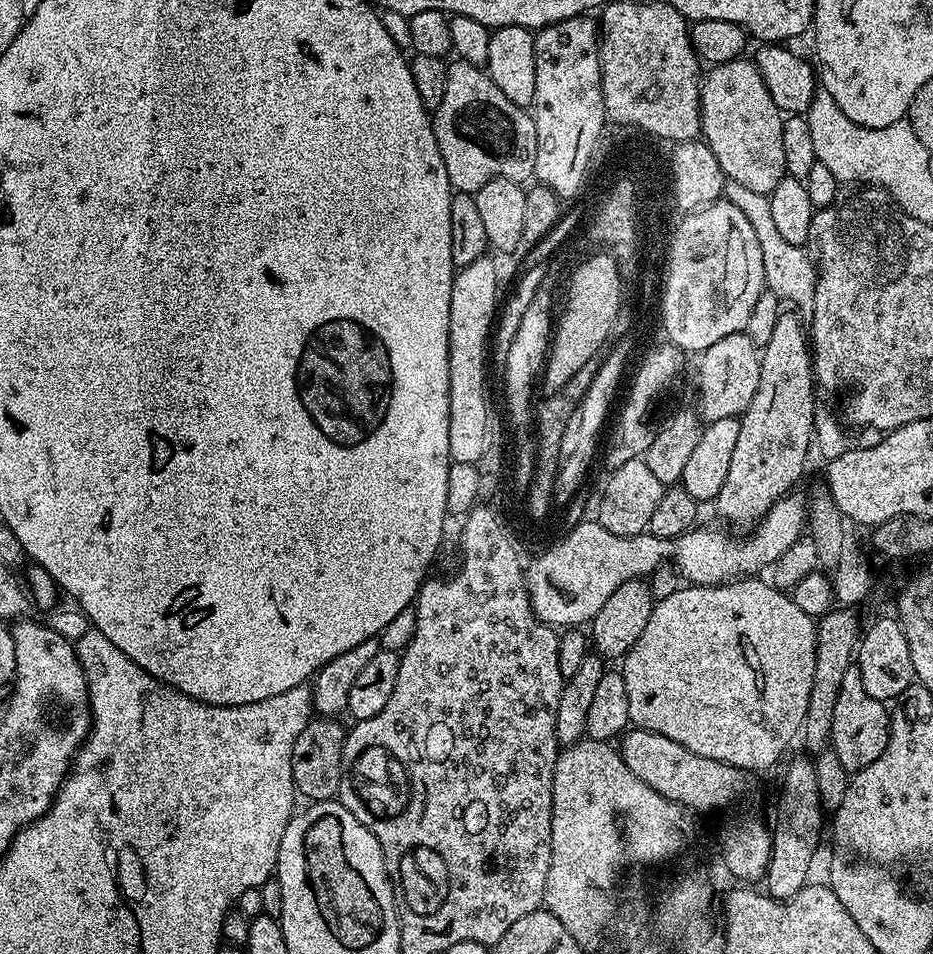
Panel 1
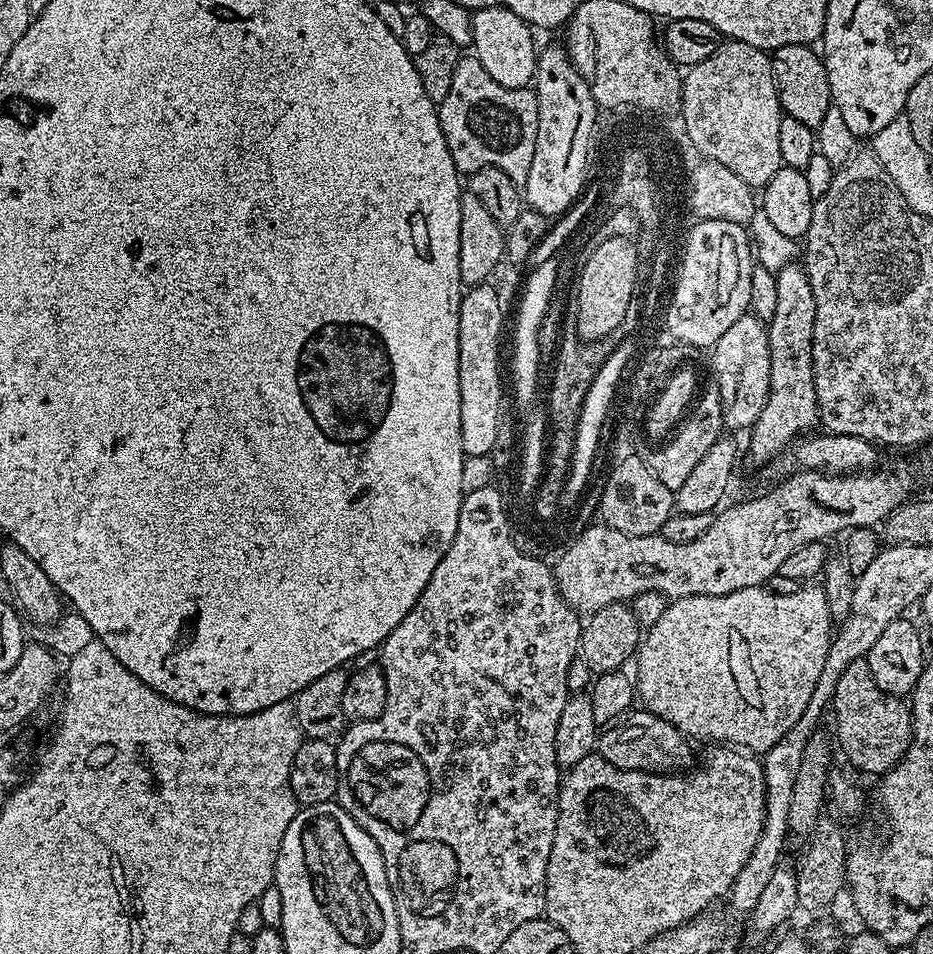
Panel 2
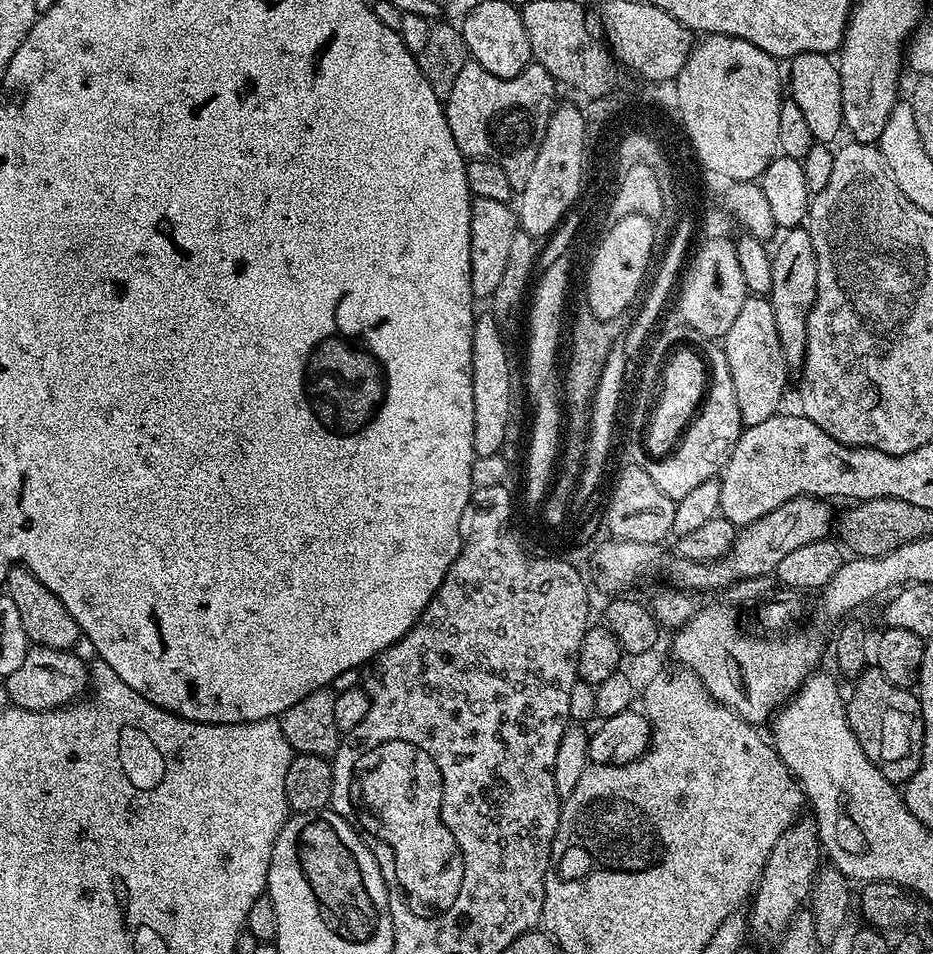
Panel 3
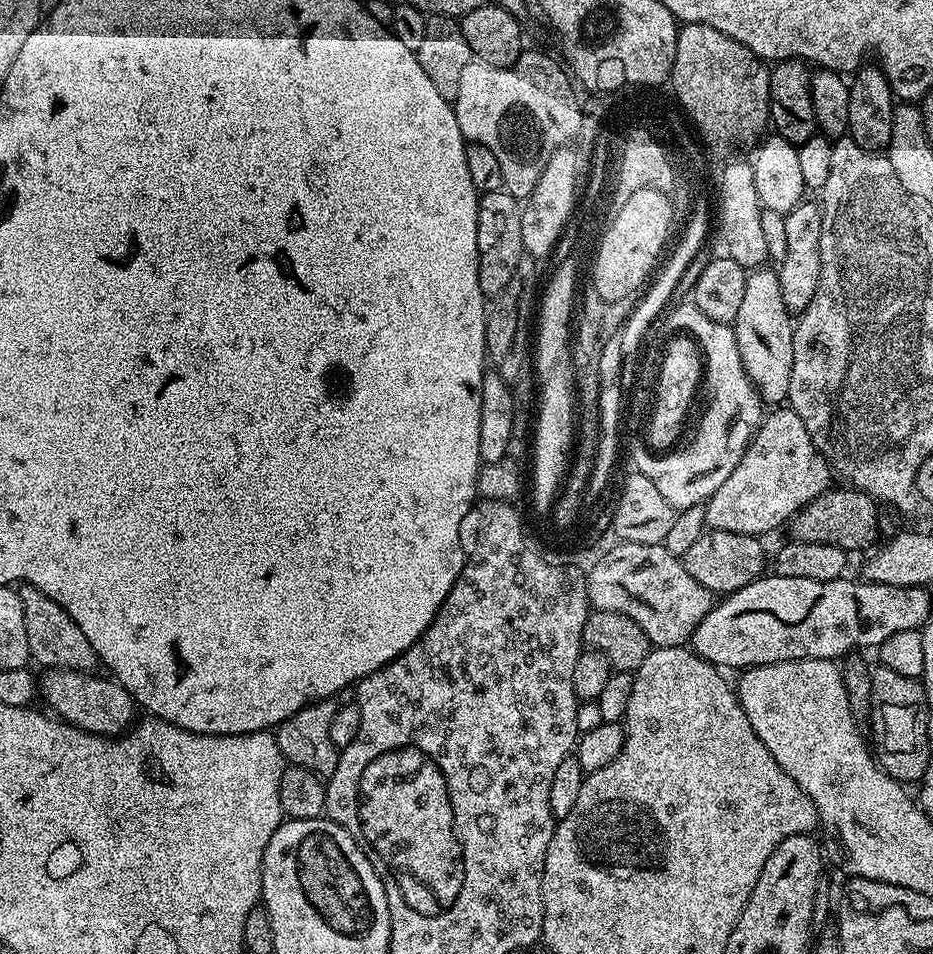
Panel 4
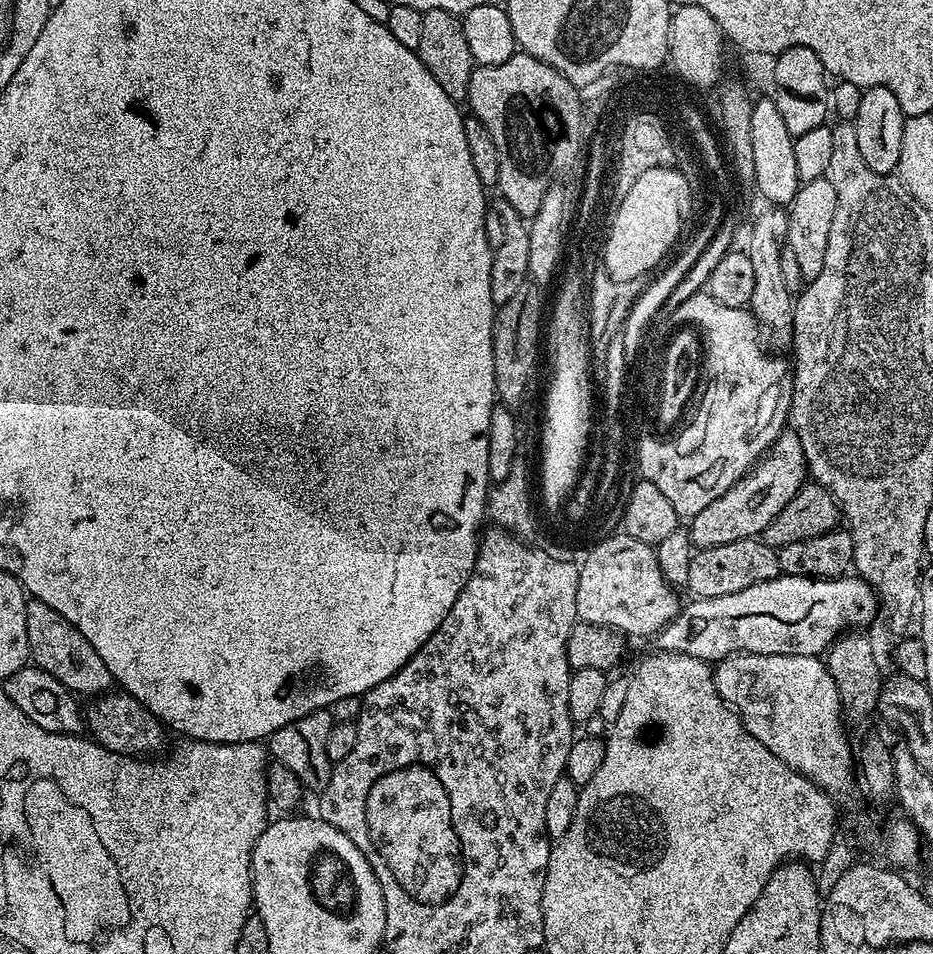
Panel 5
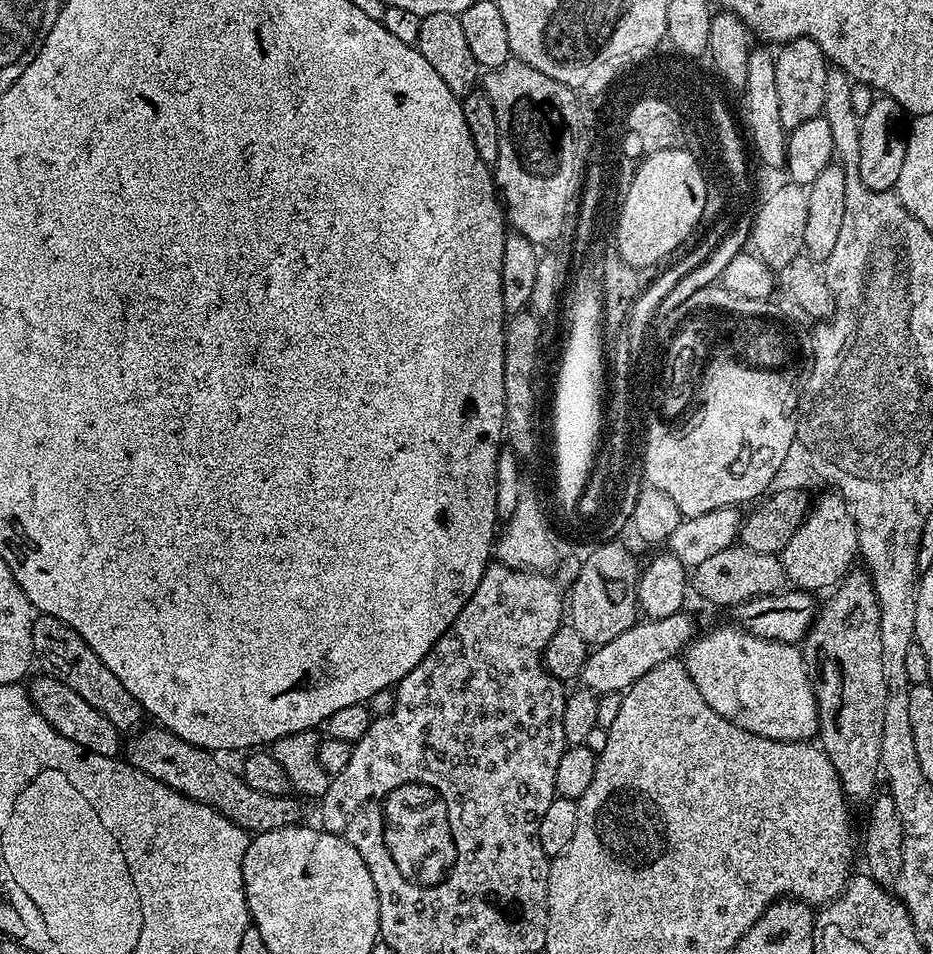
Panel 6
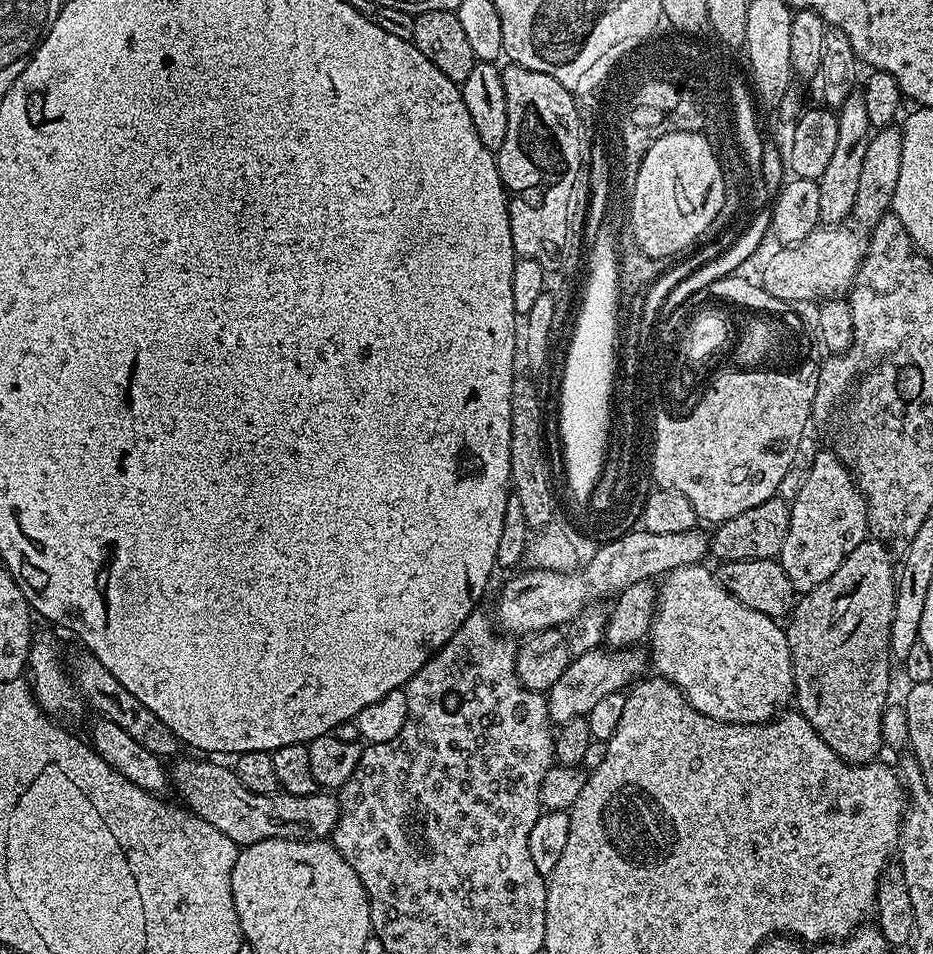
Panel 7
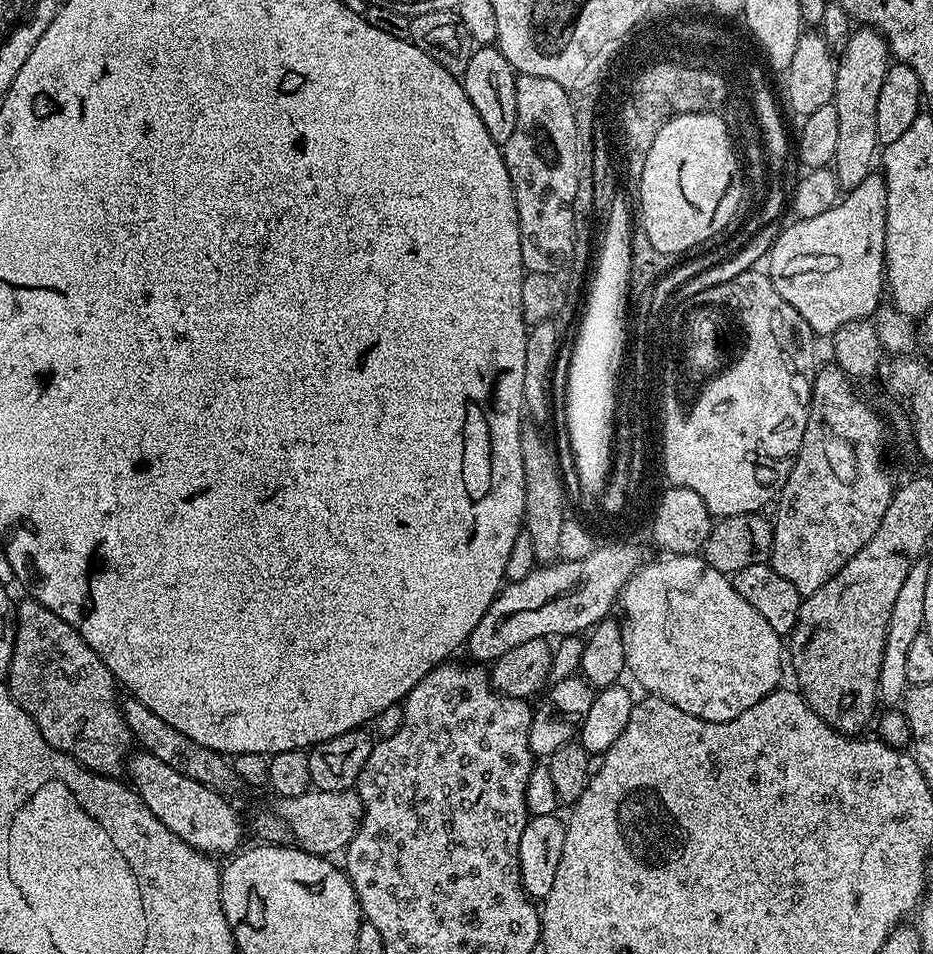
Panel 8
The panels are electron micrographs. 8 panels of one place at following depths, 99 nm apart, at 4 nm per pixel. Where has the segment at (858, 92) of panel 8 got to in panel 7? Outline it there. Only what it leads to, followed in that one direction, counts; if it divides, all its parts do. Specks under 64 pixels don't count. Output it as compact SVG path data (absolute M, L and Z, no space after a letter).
M854 94L846 98L838 110L838 143L834 146L834 155L830 163L820 175L818 194L818 210L820 224L824 226L840 226L851 217L854 210L854 198L858 194L858 177L862 174L862 162L866 158L866 146L870 142L870 133L873 131L869 115L866 114L866 102L863 95Z

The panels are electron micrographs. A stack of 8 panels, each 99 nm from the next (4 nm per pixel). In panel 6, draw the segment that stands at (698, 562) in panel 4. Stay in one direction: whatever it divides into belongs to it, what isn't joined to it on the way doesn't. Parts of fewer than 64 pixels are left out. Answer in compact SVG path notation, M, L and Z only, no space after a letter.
M733 546L722 550L719 554L713 554L711 558L705 558L698 567L691 569L690 584L702 599L708 604L717 604L720 608L735 609L737 604L745 604L747 600L753 600L759 596L773 596L785 587L784 563L779 555L770 553L755 553L754 550L743 546Z

